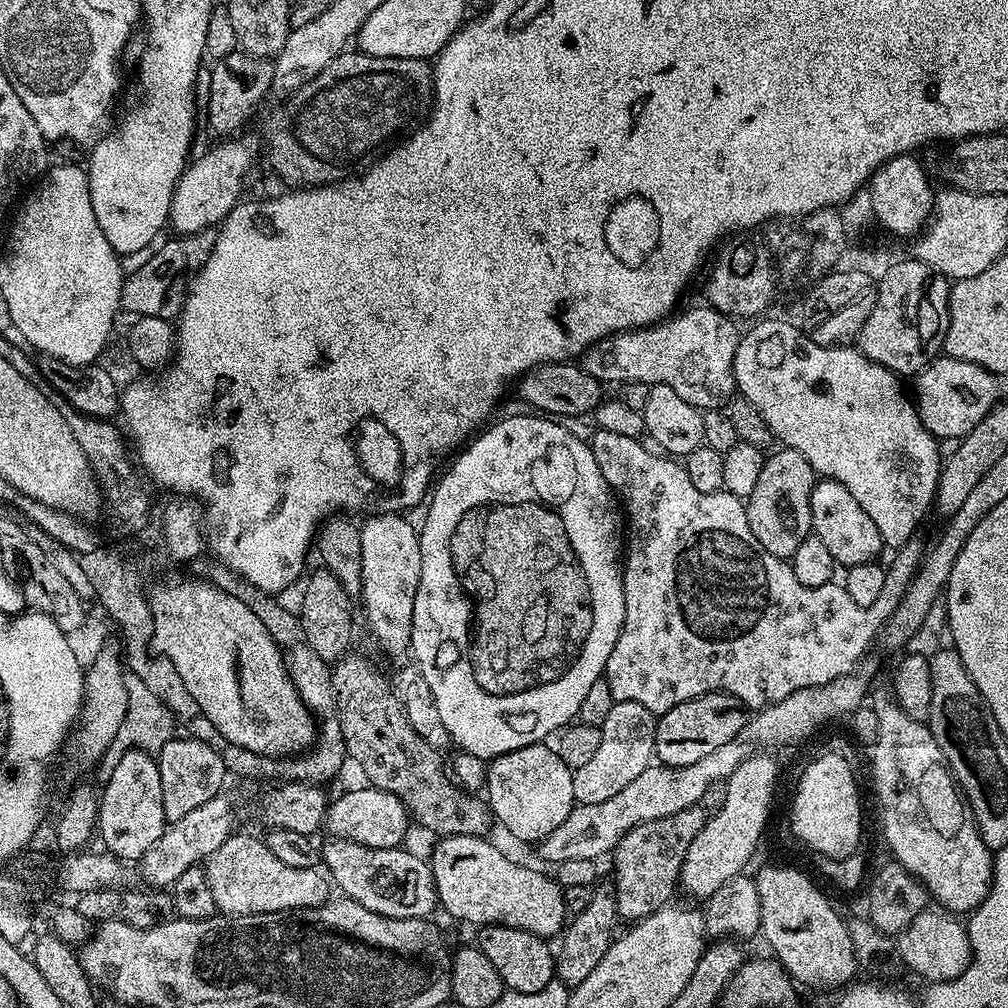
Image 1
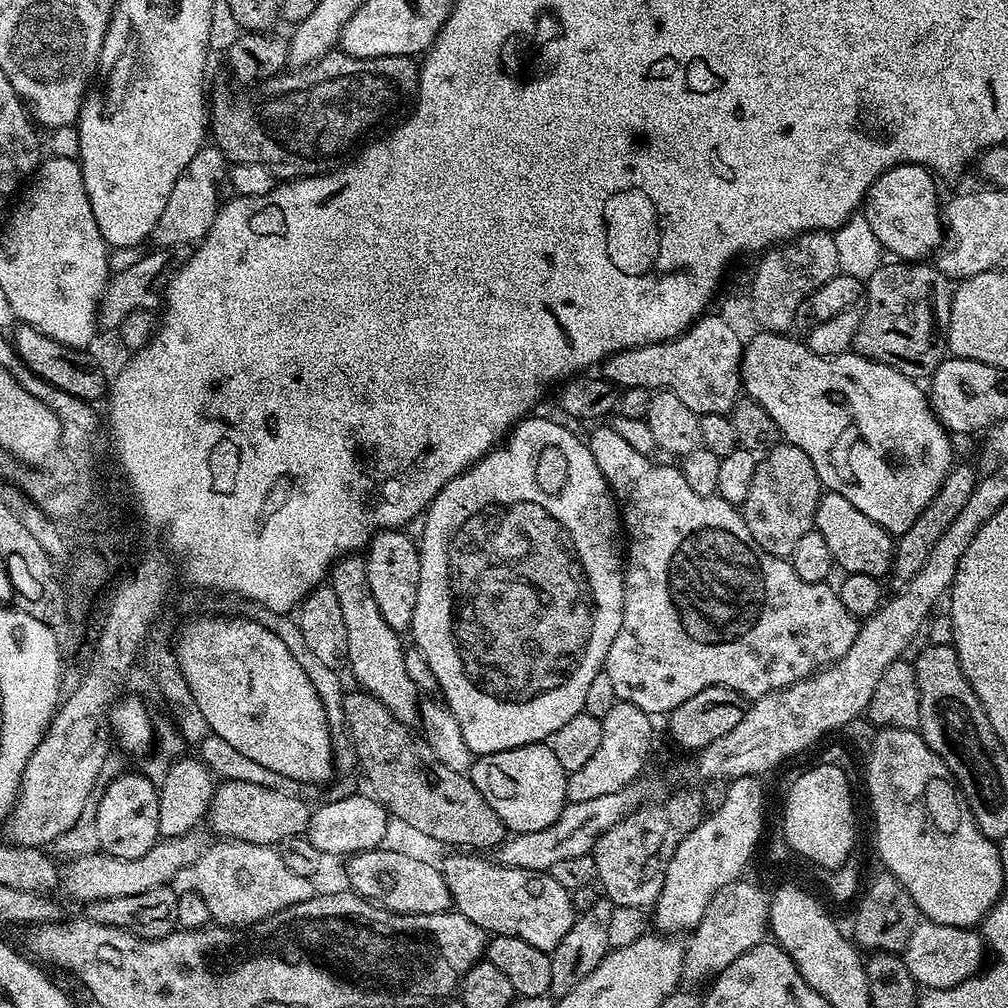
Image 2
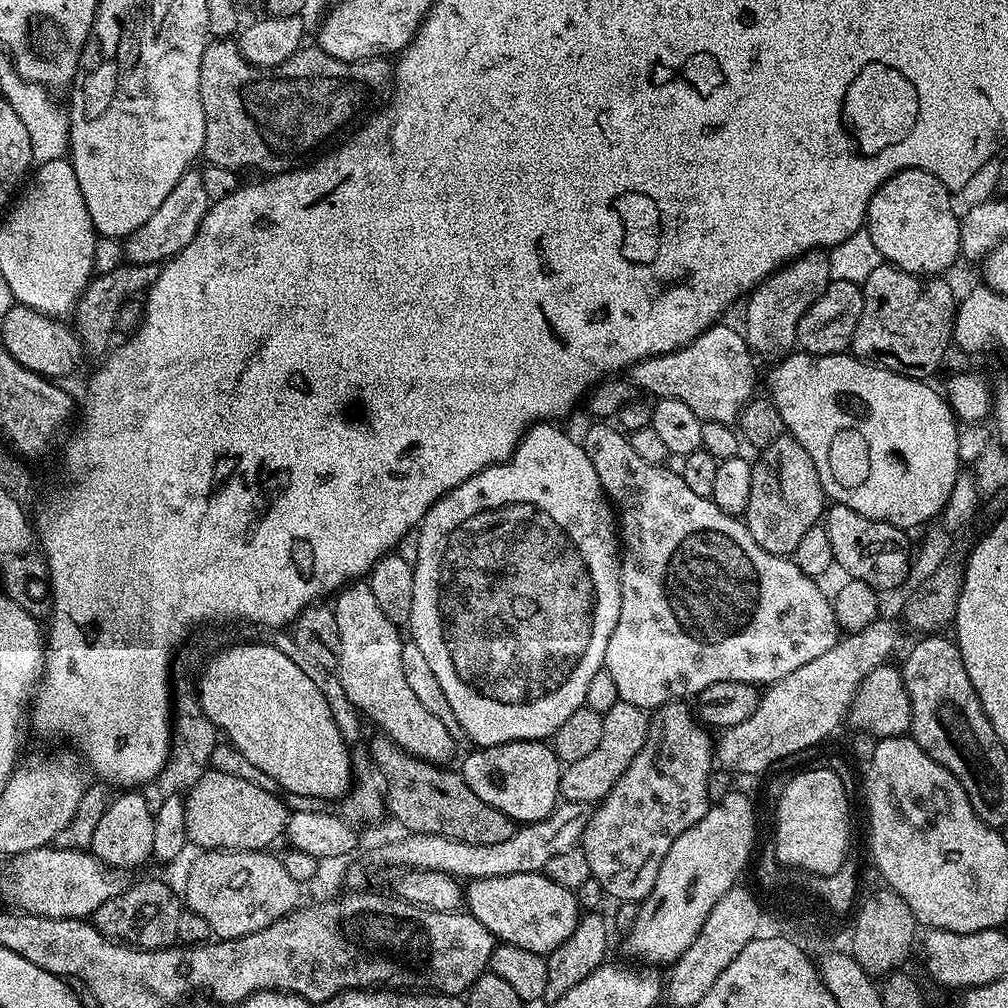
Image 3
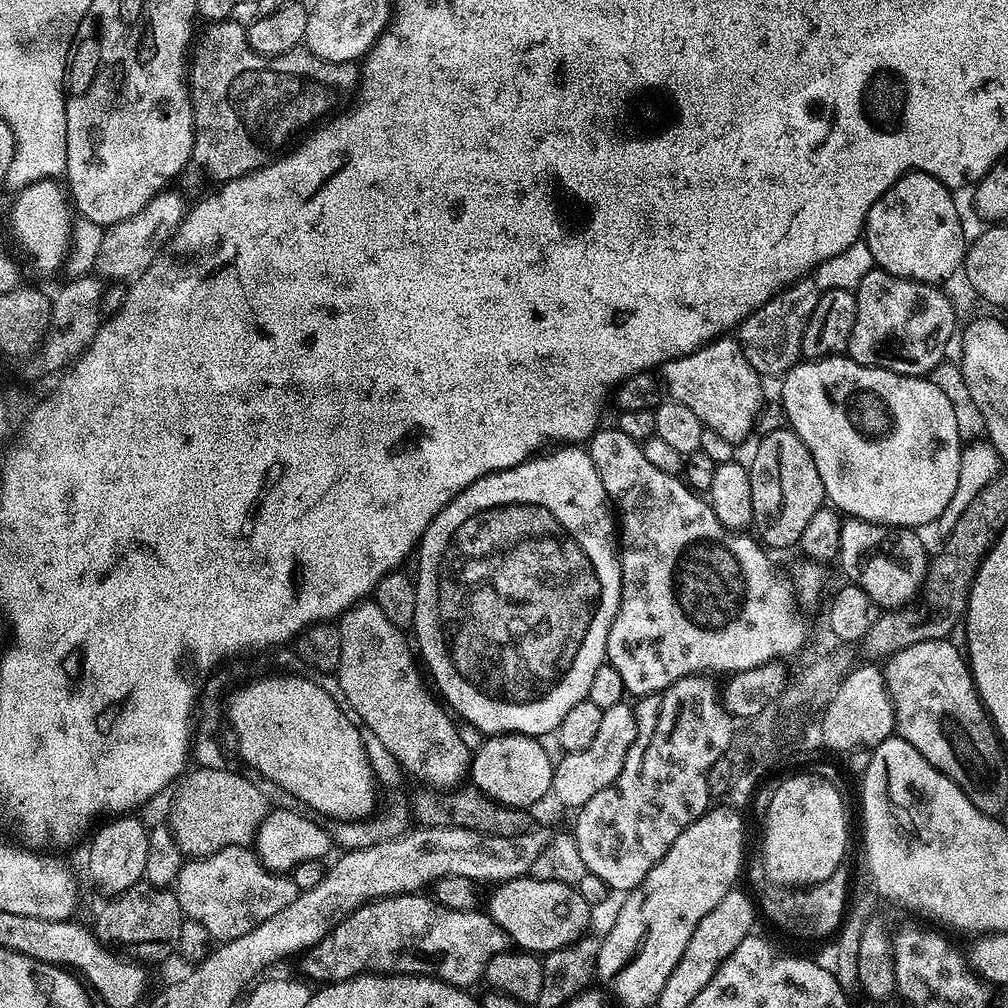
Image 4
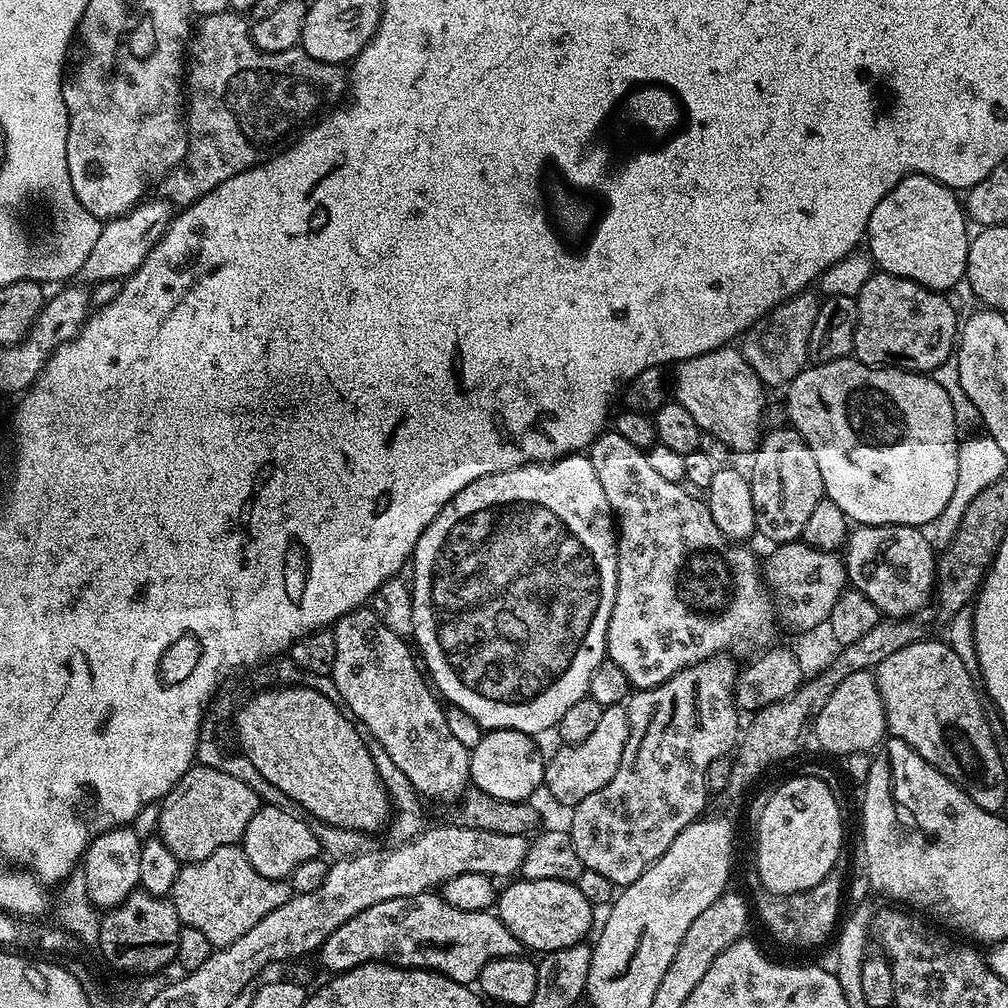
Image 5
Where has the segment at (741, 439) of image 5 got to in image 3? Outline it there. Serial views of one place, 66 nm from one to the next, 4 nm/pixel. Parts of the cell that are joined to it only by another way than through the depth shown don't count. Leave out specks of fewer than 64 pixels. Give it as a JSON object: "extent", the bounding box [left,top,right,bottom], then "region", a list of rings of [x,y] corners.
{"extent":[627,323,756,425],"region":[[[724,323],[713,324],[698,338],[689,342],[685,348],[664,352],[660,356],[647,356],[646,359],[640,360],[627,369],[627,379],[631,380],[641,393],[653,392],[653,397],[656,398],[673,396],[686,402],[686,406],[690,406],[690,410],[694,410],[694,414],[698,414],[698,418],[702,422],[709,420],[735,425],[739,421],[740,412],[744,409],[745,404],[753,399],[755,392],[752,391],[756,388],[756,368],[752,365],[754,353],[748,347],[748,341],[744,339],[743,331],[736,329],[735,332],[730,325]]]}

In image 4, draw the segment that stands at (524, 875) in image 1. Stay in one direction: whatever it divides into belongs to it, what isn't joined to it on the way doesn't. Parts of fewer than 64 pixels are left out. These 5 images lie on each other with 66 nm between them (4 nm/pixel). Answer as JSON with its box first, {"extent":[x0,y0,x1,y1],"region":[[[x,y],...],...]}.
{"extent":[486,875,590,954],"region":[[[531,875],[497,883],[486,911],[517,949],[533,954],[558,950],[585,935],[590,906],[573,885],[553,880],[534,880]]]}

